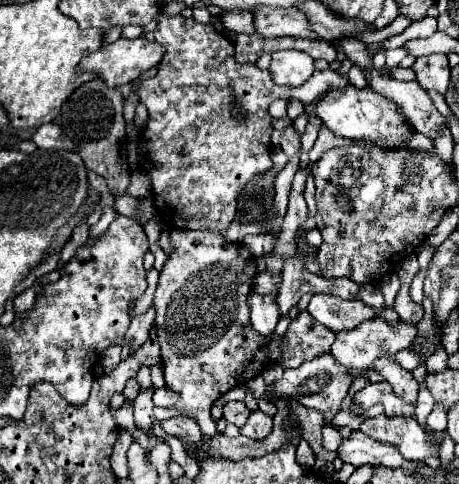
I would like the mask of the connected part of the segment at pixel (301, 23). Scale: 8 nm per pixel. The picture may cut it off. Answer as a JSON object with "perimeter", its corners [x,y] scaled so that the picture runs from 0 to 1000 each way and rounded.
{"perimeter":[[[564,14],[556,23],[556,56],[569,76],[647,76],[695,81],[678,64],[673,39],[651,19],[590,19]]]}

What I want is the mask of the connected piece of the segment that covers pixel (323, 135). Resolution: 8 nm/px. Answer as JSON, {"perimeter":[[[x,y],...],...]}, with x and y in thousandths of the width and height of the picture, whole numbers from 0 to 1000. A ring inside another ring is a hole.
{"perimeter":[[[708,258],[699,262],[699,271],[695,271],[695,283],[691,283],[691,291],[686,291],[686,300],[682,300],[682,308],[673,312],[673,333],[678,333],[678,341],[708,316],[708,312],[717,312],[717,308],[730,308],[730,304],[765,304],[771,300],[797,302],[806,298],[808,291],[793,289],[760,289],[747,283],[734,283],[734,279],[725,279]]]}

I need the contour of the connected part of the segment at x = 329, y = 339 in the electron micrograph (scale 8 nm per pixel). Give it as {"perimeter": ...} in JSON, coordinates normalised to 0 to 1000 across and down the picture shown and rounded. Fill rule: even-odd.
{"perimeter":[[[656,643],[647,659],[630,671],[617,696],[617,738],[612,754],[621,762],[651,758],[664,746],[682,746],[721,725],[721,709],[730,705],[730,688],[708,680],[708,671],[682,663],[669,643]]]}

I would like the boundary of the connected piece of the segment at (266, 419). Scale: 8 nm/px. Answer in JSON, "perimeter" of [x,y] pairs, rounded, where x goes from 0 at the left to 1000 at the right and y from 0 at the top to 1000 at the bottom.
{"perimeter":[[[551,849],[538,866],[538,874],[525,882],[525,895],[534,903],[547,903],[547,907],[577,907],[595,886],[595,870],[586,857],[577,857],[573,849]]]}

